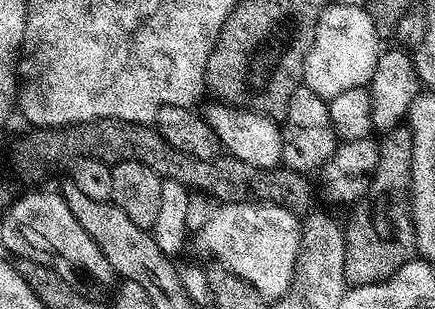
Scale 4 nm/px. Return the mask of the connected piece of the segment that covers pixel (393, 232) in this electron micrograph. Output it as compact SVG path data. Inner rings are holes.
M398 126L379 140L379 166L367 195L352 209L349 225L344 225L345 279L350 285L380 284L394 276L417 252L413 217L407 211L411 200L409 175L413 139L408 127Z

